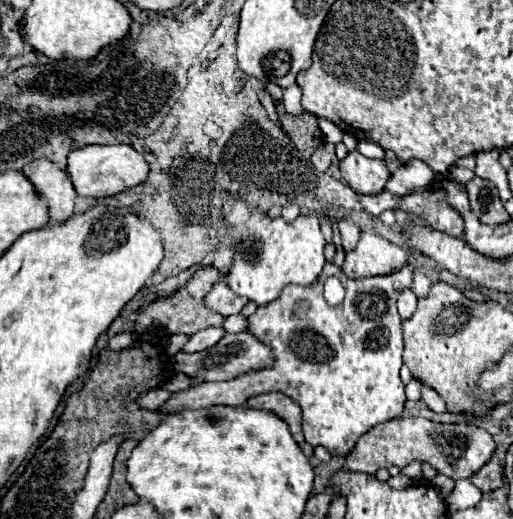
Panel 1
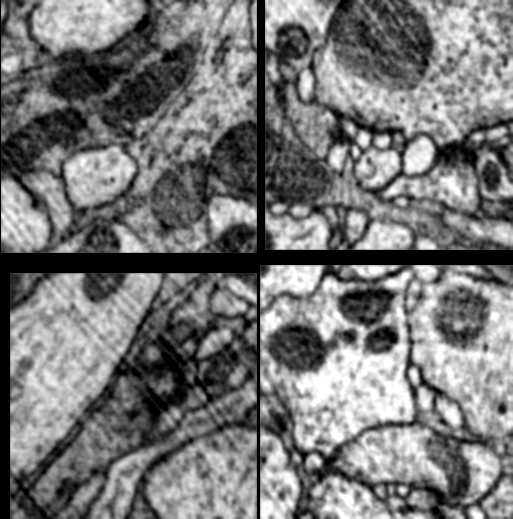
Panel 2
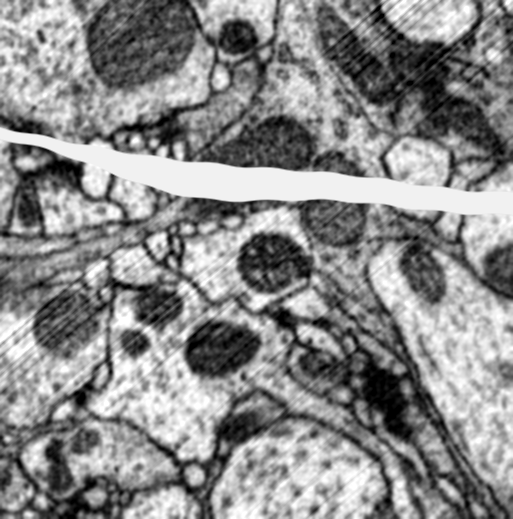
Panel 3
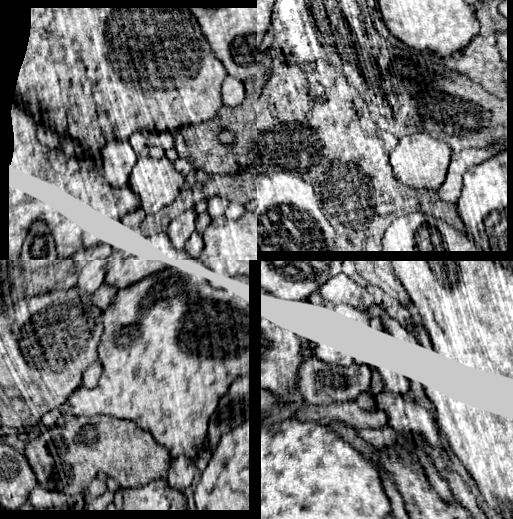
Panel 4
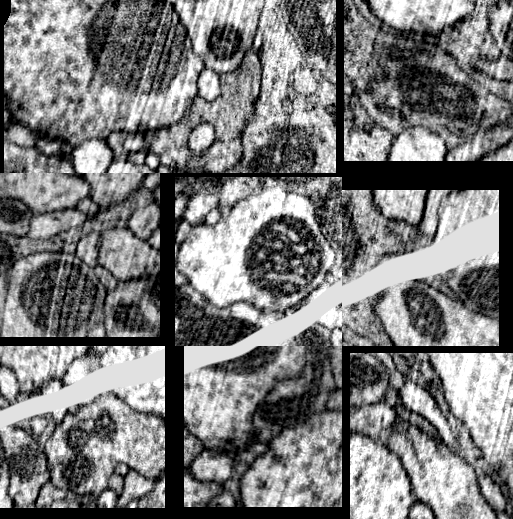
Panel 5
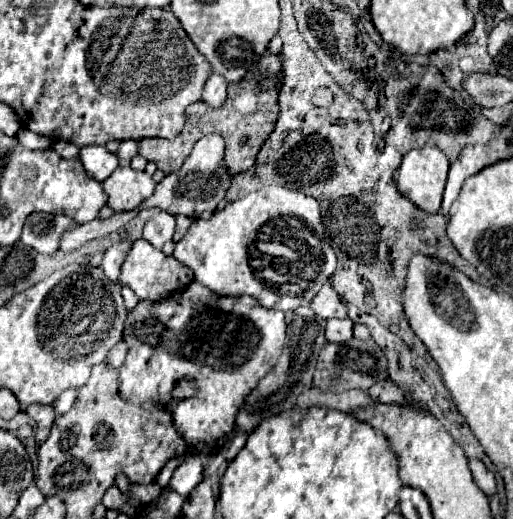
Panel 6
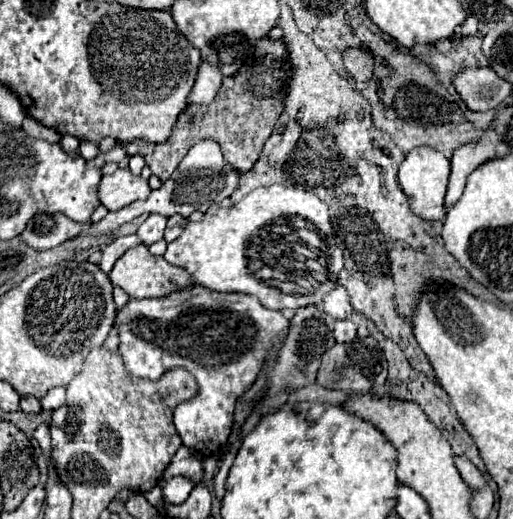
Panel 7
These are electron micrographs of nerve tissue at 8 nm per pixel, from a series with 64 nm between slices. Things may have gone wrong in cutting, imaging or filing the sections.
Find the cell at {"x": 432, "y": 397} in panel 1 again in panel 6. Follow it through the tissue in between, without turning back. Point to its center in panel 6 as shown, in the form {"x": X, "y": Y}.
{"x": 45, "y": 417}

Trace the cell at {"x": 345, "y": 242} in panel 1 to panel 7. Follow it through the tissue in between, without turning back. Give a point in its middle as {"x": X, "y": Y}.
{"x": 152, "y": 230}

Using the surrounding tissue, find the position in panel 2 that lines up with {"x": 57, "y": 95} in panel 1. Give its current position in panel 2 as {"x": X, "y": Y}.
{"x": 60, "y": 98}

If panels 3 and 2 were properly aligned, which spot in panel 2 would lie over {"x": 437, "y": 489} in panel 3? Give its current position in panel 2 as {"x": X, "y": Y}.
{"x": 78, "y": 487}

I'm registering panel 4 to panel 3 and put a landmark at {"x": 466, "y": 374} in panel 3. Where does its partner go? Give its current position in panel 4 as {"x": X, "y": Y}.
{"x": 477, "y": 350}

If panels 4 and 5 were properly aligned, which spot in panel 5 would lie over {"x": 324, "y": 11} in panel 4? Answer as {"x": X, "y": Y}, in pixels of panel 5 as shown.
{"x": 302, "y": 17}

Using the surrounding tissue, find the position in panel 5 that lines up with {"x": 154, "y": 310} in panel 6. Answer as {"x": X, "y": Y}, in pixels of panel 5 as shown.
{"x": 137, "y": 299}

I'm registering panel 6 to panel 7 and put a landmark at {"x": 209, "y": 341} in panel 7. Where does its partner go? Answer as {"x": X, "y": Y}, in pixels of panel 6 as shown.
{"x": 220, "y": 346}

